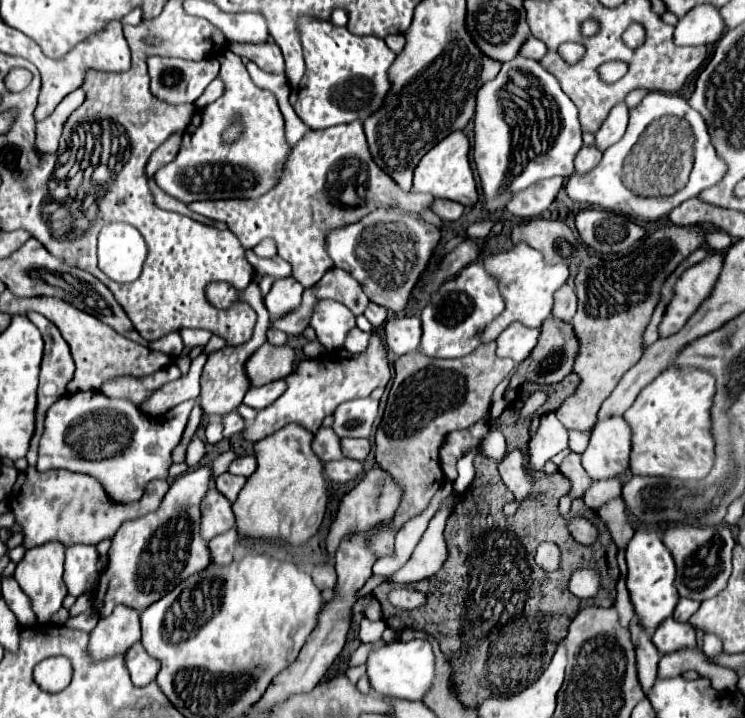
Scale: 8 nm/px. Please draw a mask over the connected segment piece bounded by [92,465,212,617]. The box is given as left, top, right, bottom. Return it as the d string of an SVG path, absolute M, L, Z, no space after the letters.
M208 465L188 471L170 485L166 497L162 499L160 507L154 513L148 513L144 517L122 523L122 527L112 537L112 547L108 551L108 559L112 553L112 561L108 561L106 571L102 571L102 575L100 575L98 589L94 589L94 593L92 593L94 609L98 611L100 617L110 615L114 605L120 605L120 603L142 611L142 609L146 609L146 605L152 605L154 601L158 601L160 597L170 593L170 589L174 589L174 585L182 583L186 577L206 569L212 563L208 541L202 539L202 535L200 535L200 517L202 517L200 503L210 489L210 481L212 481L212 469Z

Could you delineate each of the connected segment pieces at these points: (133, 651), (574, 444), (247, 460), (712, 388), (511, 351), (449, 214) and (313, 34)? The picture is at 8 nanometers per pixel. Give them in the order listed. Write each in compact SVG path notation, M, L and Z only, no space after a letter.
M136 643L126 651L126 667L130 671L132 683L142 687L156 679L160 663L158 663L158 659L148 655L146 649L142 649L142 643Z
M568 431L570 433L570 449L574 453L584 453L586 451L586 445L588 445L588 437L590 437L590 431L588 433L580 433L580 431Z
M244 455L244 457L236 457L230 467L228 467L228 473L232 475L244 475L244 477L250 477L256 469L256 457L252 455Z
M668 367L650 385L646 385L636 397L634 405L624 413L632 427L632 457L630 471L634 475L672 477L682 481L704 479L716 459L716 441L712 435L712 405L716 393L716 379L708 372L692 367Z
M512 323L496 339L496 343L498 343L496 353L498 353L498 357L510 357L516 363L522 363L536 347L538 337L540 337L540 329L532 329L522 323Z
M436 199L432 205L432 211L444 219L444 221L456 221L464 213L464 205L456 201L446 201L446 199Z
M310 15L300 17L298 33L304 47L306 73L300 81L294 109L310 129L326 129L356 119L364 121L384 105L392 87L388 69L396 59L396 53L386 47L384 39L354 35L346 27L336 27L330 21L320 21Z

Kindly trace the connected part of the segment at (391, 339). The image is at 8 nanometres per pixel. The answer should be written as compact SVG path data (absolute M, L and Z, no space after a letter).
M394 317L384 325L386 345L400 357L410 351L416 351L422 337L422 327L418 317Z

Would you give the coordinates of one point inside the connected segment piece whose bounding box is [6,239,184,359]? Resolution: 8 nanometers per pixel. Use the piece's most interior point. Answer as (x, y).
(33, 270)

